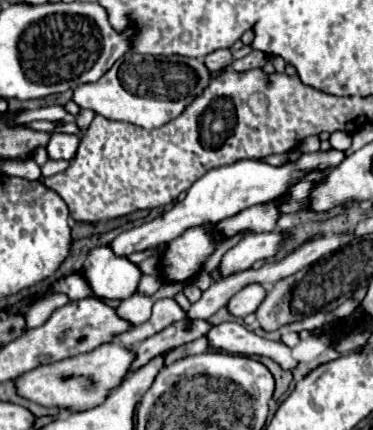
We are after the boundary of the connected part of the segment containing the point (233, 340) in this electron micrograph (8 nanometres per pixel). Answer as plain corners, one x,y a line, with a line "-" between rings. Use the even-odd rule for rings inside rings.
222,323
214,325
208,333
210,345
226,351
226,353
236,353
236,355
258,355
258,357
270,357
274,359
282,369
294,371
298,361
292,359
290,347
284,345
282,341
268,341
252,331
248,331
244,325
238,323

